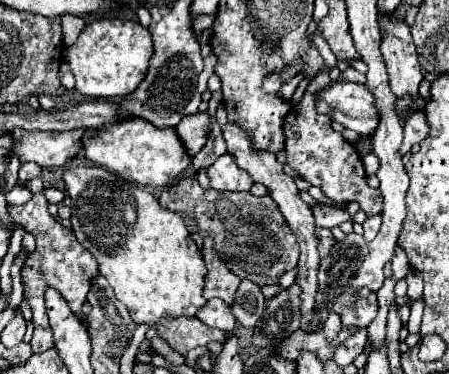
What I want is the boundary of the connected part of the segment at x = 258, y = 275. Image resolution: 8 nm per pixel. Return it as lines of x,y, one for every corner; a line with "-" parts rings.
184,176
160,194
160,206
174,210
186,222
192,238
202,246
204,236
212,236
216,250
236,272
238,278
248,278
258,286
276,284
286,270
298,264
300,248
290,226
284,222
272,196
252,196
250,192
218,192
204,190
194,176

